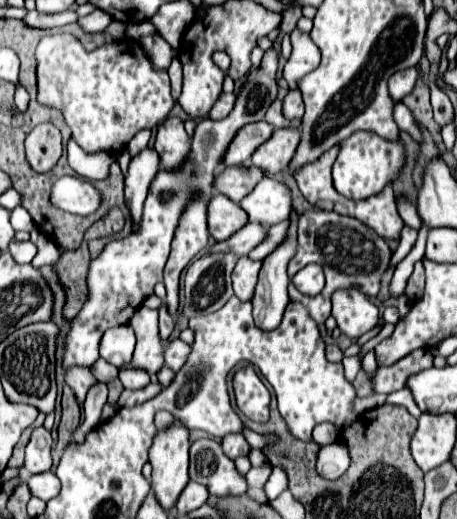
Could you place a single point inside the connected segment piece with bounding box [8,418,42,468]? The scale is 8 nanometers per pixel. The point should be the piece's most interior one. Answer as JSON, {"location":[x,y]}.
{"location":[17,458]}

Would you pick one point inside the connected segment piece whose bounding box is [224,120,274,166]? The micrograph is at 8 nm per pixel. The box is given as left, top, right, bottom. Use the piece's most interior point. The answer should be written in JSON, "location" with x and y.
{"location":[250,137]}

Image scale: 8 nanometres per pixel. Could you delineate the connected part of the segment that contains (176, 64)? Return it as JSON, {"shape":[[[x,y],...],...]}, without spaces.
{"shape":[[[178,58],[172,60],[168,74],[170,74],[170,82],[172,82],[172,98],[178,98],[180,88],[182,88],[182,62]]]}

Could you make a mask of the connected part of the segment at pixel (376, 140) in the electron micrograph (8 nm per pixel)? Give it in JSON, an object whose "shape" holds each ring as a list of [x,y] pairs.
{"shape":[[[358,130],[338,146],[340,146],[340,152],[332,168],[334,188],[352,200],[368,198],[384,190],[386,184],[394,184],[400,178],[406,164],[406,150],[400,138],[392,142],[384,142],[378,134],[372,134],[370,130]]]}

